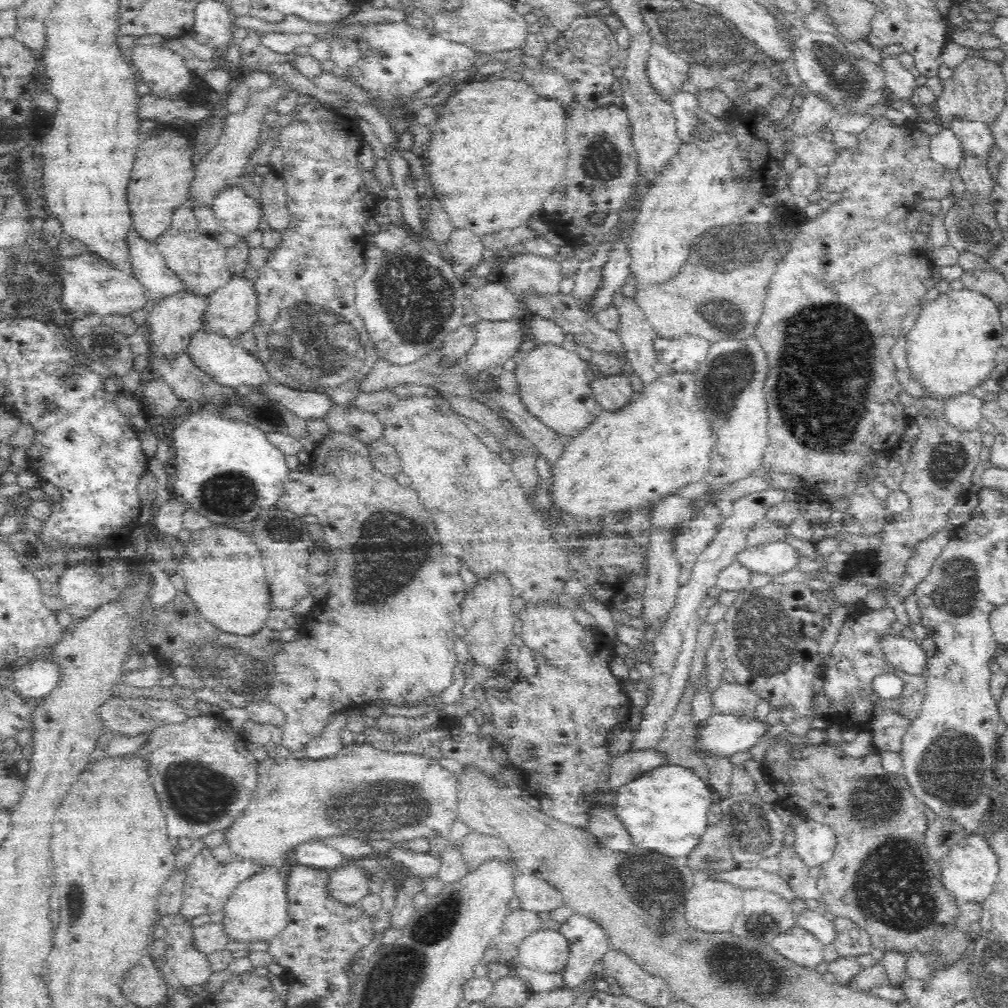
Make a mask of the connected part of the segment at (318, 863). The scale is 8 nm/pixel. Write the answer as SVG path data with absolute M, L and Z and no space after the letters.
M318 841L294 849L291 861L292 864L328 872L342 867L347 862L347 858L339 850Z

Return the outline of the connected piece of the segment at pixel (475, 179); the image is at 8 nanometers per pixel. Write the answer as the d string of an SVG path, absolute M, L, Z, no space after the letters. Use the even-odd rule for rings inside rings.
M524 79L515 80L498 80L498 84L480 84L476 82L462 82L448 100L439 108L439 117L435 125L432 125L432 135L425 146L423 159L425 162L425 174L429 178L430 183L437 192L436 196L441 200L448 214L451 216L453 225L458 228L468 228L478 236L490 234L491 232L500 232L511 228L523 226L533 216L539 216L541 208L545 205L546 199L556 190L558 184L562 182L564 170L566 170L566 162L568 162L568 146L566 146L566 131L567 131L567 114L566 109L556 97L546 96L537 93L537 89Z

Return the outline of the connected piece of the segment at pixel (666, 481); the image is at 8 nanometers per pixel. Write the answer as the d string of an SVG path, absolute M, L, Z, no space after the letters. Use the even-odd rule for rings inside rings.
M665 371L652 382L643 382L642 394L634 395L624 407L598 415L584 433L569 440L566 452L552 466L554 502L584 521L595 521L609 512L640 508L648 501L674 495L680 488L702 482L713 468L713 450L718 442L713 419L698 401L696 371Z

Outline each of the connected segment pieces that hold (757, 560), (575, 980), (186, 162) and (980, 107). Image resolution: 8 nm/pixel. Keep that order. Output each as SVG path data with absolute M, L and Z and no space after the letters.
M786 540L747 547L734 558L736 563L740 563L751 573L772 577L798 569L800 560L802 556Z
M573 912L559 930L568 941L569 961L563 971L563 988L572 989L576 999L584 992L584 983L600 958L612 948L602 927L589 916Z
M156 123L148 138L143 138L136 149L136 160L127 190L132 215L132 226L146 240L154 241L166 228L171 226L174 210L190 201L189 190L195 179L198 163L195 162L195 139L193 127L173 127L171 123Z
M982 57L967 58L955 68L953 76L945 80L944 84L944 94L933 106L937 111L937 121L940 125L948 124L954 118L954 114L964 114L965 118L982 122L994 122L1004 108L1006 83L1003 81L1002 72L998 64Z

